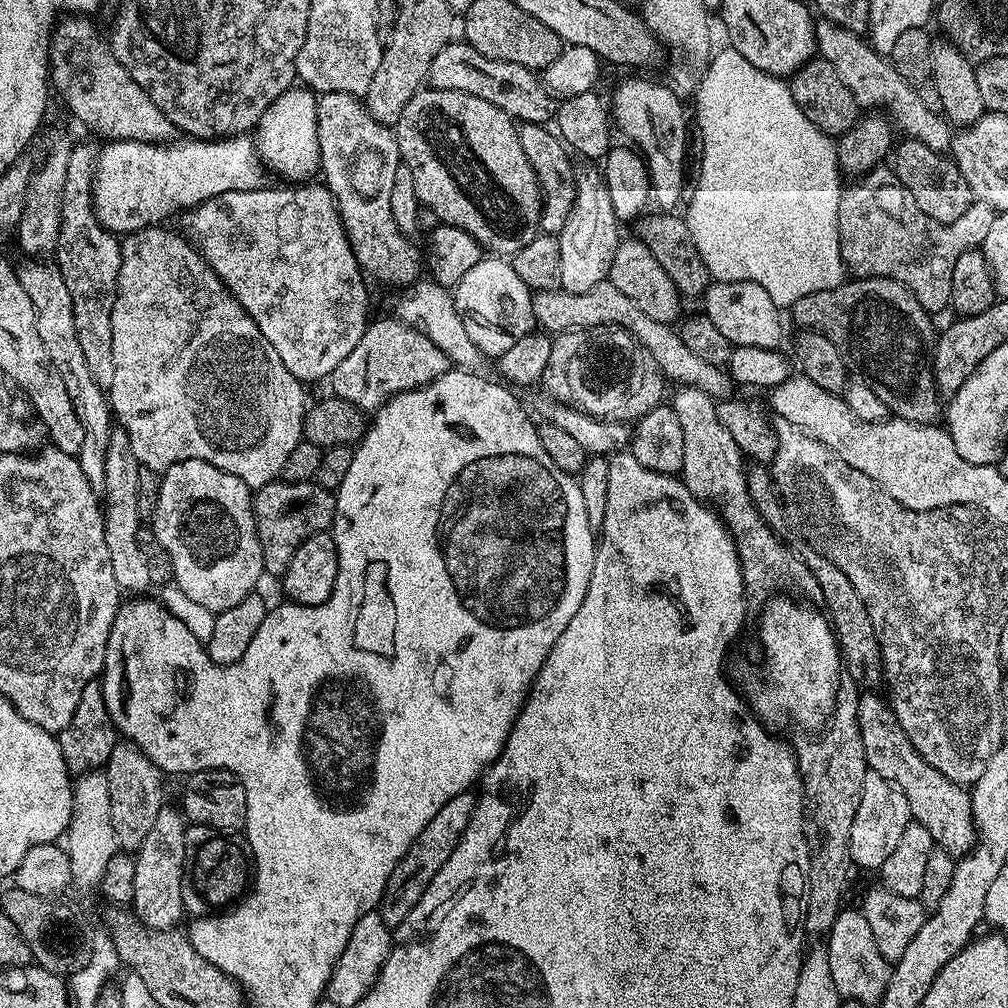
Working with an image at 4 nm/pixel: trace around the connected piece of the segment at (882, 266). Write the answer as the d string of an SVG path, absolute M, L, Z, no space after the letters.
M877 166L871 172L865 172L855 182L840 193L840 209L838 210L838 226L840 227L840 253L844 259L845 269L856 278L879 278L881 280L897 280L906 286L918 298L920 305L929 314L937 314L951 305L950 281L954 279L954 266L958 257L966 254L966 250L980 248L994 223L996 209L983 202L974 202L962 218L952 224L940 224L934 218L922 214L914 202L914 194L902 186L895 171L888 166Z

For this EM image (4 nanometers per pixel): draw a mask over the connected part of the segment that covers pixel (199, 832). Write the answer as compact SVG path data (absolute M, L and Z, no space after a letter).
M189 823L184 830L184 871L187 878L182 882L182 902L189 917L211 916L217 910L235 905L249 891L254 880L254 861L243 839L227 832L219 832L210 826Z

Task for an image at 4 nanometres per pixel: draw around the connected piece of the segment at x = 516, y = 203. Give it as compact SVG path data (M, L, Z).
M425 86L412 95L410 102L406 102L402 114L396 119L394 135L401 161L407 166L410 175L414 178L414 190L418 190L421 205L434 210L434 214L438 214L441 225L449 224L466 231L470 237L477 241L485 253L503 258L512 257L518 250L522 250L522 246L534 242L534 238L541 235L540 188L536 185L536 175L530 166L530 158L526 158L526 154L522 154L522 142L520 141L517 121L507 116L502 110L498 110L498 106L494 106L494 102L486 102L486 98L474 98L474 94L466 94L458 90L442 90L441 88Z

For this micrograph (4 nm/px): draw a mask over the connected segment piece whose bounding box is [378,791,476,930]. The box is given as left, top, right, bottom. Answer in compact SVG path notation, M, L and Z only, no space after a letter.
M471 791L450 798L450 802L446 802L446 806L442 806L442 810L438 810L438 814L434 814L434 818L430 818L430 822L426 822L426 830L422 830L422 834L418 834L418 838L412 843L410 850L406 850L402 862L398 862L398 866L394 866L394 874L390 874L390 882L382 894L378 909L380 917L388 923L389 928L395 930L404 921L406 914L410 914L410 910L414 910L418 898L422 898L422 894L426 894L426 886L430 886L430 882L434 882L434 874L438 874L438 870L442 870L446 858L450 858L450 854L454 854L454 850L470 822L475 805L476 796Z

